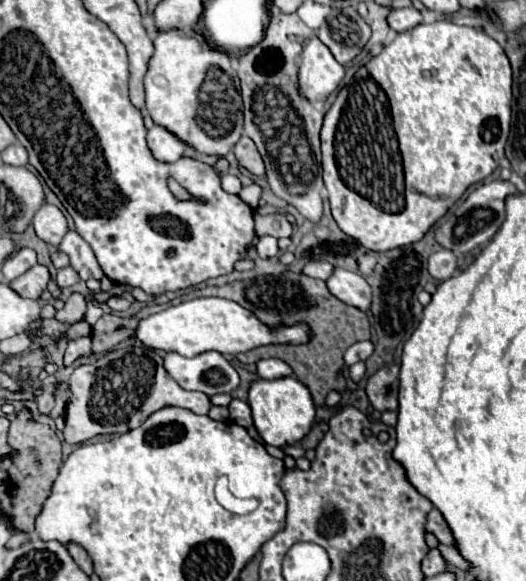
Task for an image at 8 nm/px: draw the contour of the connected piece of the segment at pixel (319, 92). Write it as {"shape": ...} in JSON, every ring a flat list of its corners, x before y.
{"shape":[[318,38,308,40,298,70,300,96,308,100,314,100,316,96,330,96,342,78,344,68,334,60,332,52]]}

